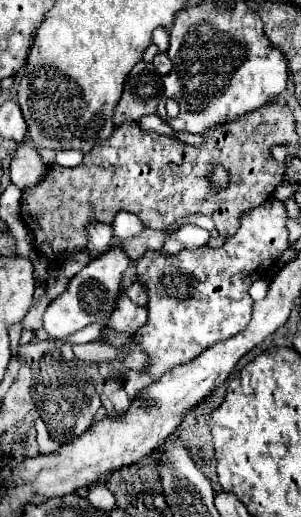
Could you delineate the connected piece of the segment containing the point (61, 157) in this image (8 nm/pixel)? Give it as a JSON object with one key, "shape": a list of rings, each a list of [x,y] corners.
{"shape":[[[64,150],[56,152],[56,162],[60,166],[78,166],[82,162],[82,152],[80,150]]]}

